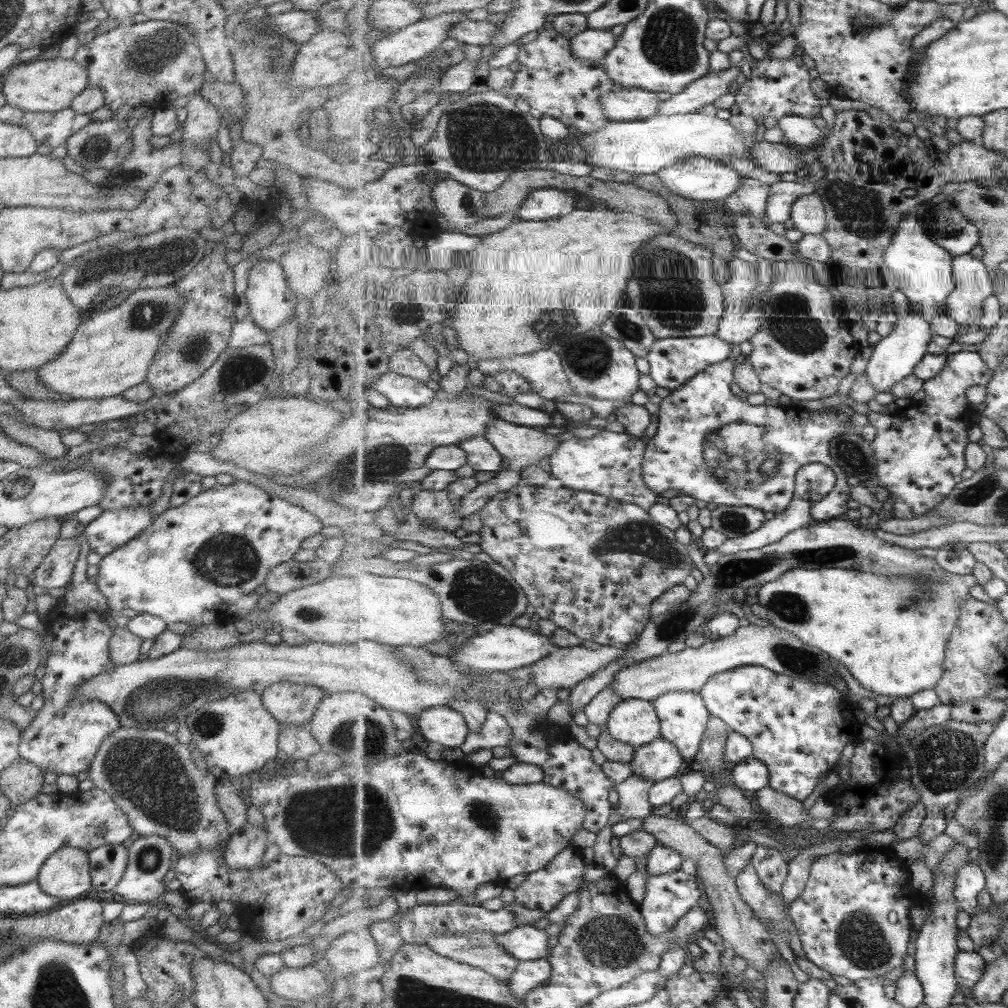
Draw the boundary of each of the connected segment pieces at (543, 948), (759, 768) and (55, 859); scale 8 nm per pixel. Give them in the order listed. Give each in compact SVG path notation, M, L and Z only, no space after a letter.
M532 924L520 925L511 932L498 934L496 941L520 961L547 959L552 949L549 946L549 934Z
M755 758L745 760L743 764L730 767L734 784L743 791L759 792L762 788L770 786L769 768Z
M63 846L43 861L36 878L39 888L53 899L77 898L92 889L87 851Z

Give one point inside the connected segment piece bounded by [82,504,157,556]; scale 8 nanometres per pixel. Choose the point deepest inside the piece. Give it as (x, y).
(112, 528)

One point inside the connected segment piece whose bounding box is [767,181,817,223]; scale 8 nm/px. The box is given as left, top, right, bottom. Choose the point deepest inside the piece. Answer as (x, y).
(783, 197)

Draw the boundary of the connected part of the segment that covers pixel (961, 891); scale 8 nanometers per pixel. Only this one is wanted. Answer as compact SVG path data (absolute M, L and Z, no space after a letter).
M967 862L958 868L955 879L955 899L958 910L964 910L972 918L980 912L979 896L986 889L986 876L978 862Z

